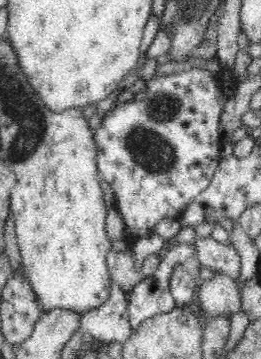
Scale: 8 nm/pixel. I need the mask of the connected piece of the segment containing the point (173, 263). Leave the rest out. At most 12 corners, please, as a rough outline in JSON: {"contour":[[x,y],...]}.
{"contour":[[180,242],[164,267],[131,286],[127,311],[133,329],[148,316],[175,308],[170,289],[191,257]]}

